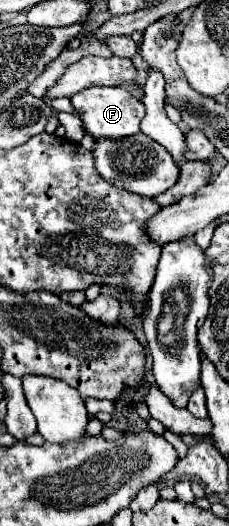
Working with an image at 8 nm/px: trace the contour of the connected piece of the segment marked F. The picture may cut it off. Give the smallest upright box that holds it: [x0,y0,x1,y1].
[71,88,145,138]

